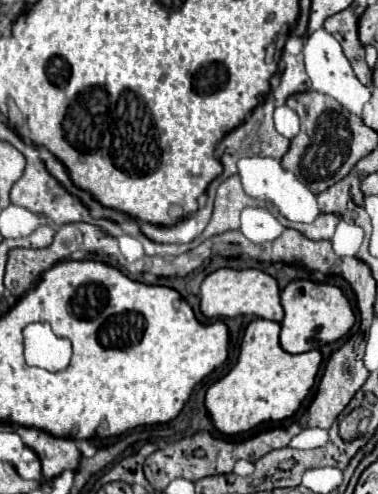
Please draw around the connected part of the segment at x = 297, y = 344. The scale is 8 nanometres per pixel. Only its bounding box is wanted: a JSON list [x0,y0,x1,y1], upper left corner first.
[279,280,355,354]

